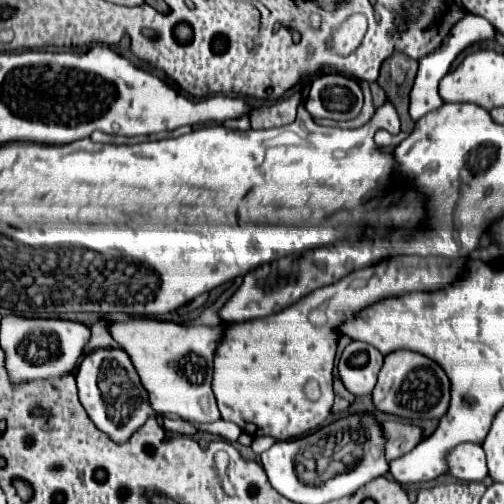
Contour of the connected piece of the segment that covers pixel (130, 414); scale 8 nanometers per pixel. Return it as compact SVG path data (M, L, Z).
M96 349L88 353L76 373L78 397L92 423L106 433L114 443L126 443L156 411L148 405L148 391L142 387L140 377L122 349Z

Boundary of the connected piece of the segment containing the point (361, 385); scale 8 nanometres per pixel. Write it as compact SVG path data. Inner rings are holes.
M352 341L340 355L338 375L344 387L354 397L370 395L376 385L376 377L382 367L382 361L384 361L382 353L372 345L362 341Z

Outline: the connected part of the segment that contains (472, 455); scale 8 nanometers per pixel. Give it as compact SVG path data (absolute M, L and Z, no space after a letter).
M462 443L448 455L448 475L462 481L484 481L488 477L482 445Z

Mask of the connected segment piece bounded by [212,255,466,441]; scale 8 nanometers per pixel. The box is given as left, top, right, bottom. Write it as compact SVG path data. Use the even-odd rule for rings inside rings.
M394 257L386 259L378 265L358 269L348 277L332 283L328 287L312 291L308 297L290 305L288 309L274 313L264 319L252 319L244 323L228 325L226 335L222 337L216 359L214 359L214 381L212 391L218 401L218 409L224 421L236 423L244 433L252 437L270 435L276 441L288 441L304 437L324 425L330 417L330 409L334 403L332 391L332 369L334 355L338 345L338 325L346 319L352 319L356 311L386 299L406 295L410 291L434 291L456 279L462 271L466 259L444 259L444 257Z

